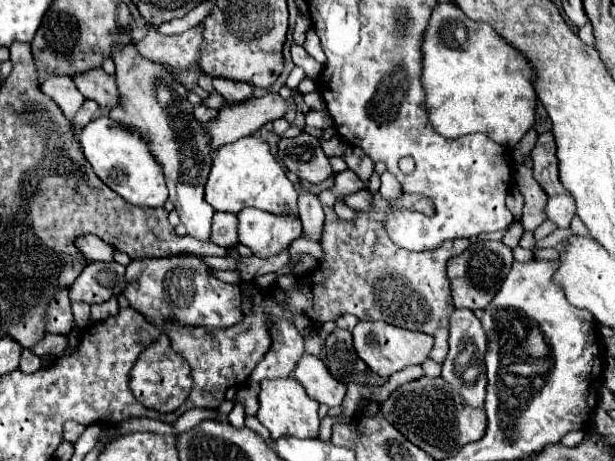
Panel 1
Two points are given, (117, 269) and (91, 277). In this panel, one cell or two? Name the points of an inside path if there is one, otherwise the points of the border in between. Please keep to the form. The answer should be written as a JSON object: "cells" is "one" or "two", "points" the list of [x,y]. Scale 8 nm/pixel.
{"cells":"one","points":[[102,266]]}

